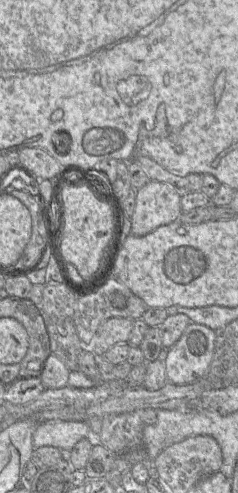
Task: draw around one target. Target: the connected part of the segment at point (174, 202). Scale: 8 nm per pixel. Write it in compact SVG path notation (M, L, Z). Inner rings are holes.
M154 180L138 189L131 218L131 235L145 236L178 220L183 212L181 197L168 184Z

